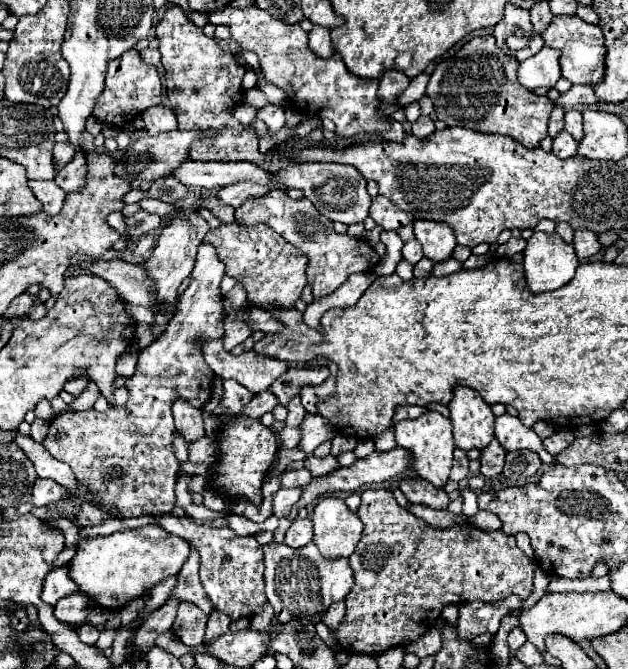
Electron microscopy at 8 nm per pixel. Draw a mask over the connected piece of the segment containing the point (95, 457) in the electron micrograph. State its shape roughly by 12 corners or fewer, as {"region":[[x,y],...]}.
{"region":[[210,242],[160,338],[106,412],[44,440],[122,518],[176,506],[174,398],[202,408],[224,336]]}

